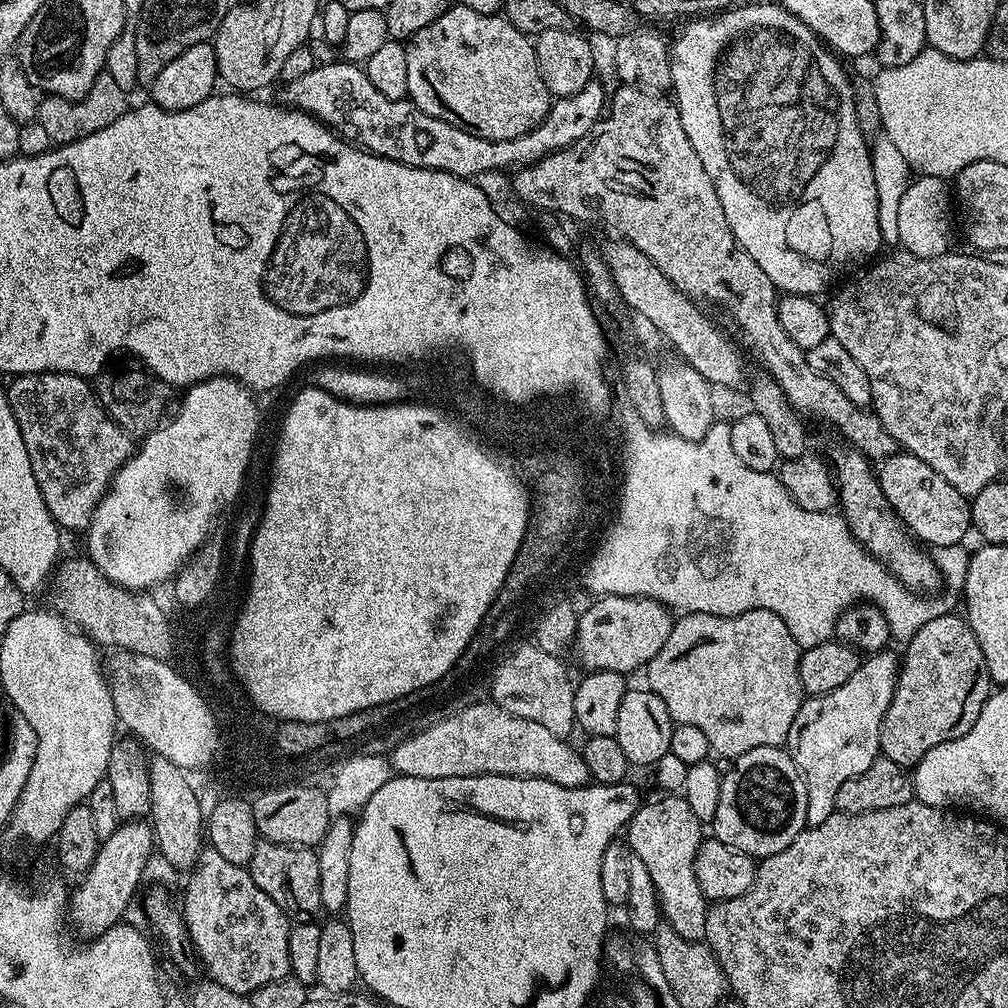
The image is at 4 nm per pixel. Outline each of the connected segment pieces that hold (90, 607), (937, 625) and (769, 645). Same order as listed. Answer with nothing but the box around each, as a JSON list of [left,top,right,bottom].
[[50,558,173,660],[880,615,994,770],[646,608,806,758]]

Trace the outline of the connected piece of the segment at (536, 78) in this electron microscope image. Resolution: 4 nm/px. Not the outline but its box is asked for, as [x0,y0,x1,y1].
[407,3,553,140]

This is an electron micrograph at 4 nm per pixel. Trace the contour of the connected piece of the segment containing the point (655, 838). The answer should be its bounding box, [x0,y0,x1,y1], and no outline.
[626,795,710,941]

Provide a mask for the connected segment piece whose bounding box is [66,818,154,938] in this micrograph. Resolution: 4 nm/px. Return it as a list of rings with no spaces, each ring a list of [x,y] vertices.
[[[144,818],[121,822],[114,830],[114,834],[110,834],[110,838],[100,842],[100,849],[94,858],[94,862],[88,872],[79,877],[80,885],[76,889],[74,887],[71,889],[68,901],[67,919],[70,921],[71,927],[73,924],[84,935],[81,937],[98,937],[125,919],[124,911],[127,910],[128,903],[135,896],[136,887],[139,886],[140,880],[145,879],[144,871],[152,855],[154,855],[154,833],[151,823]]]

